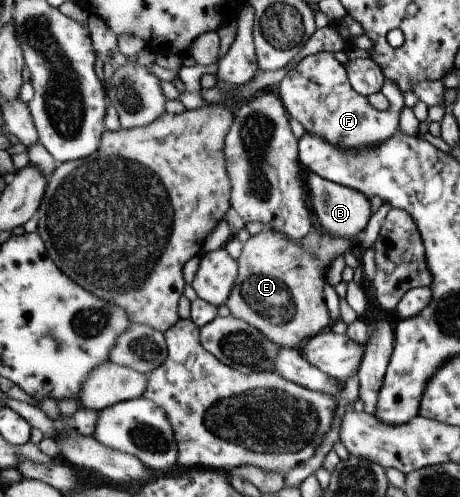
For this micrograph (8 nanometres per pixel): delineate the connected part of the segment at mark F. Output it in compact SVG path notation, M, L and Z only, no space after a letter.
M331 52L305 57L301 63L286 73L277 85L277 93L290 117L298 121L305 132L319 135L327 143L343 151L371 149L391 139L400 128L400 117L405 109L403 92L387 77L381 87L381 93L389 99L389 109L381 111L373 107L368 97L361 95L352 86L346 65Z

